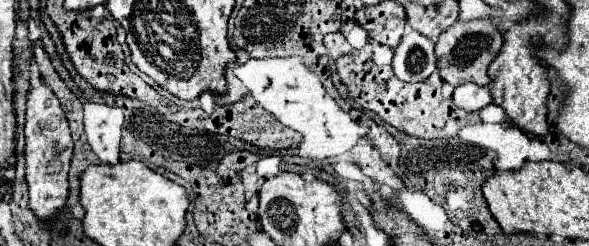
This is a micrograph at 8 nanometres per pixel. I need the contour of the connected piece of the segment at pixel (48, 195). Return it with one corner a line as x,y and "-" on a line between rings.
41,82
39,86
31,86
27,92
27,118
25,118
25,160
27,160
27,186
29,186
29,206
33,212
45,220
55,218
59,210
65,206
65,198
69,192
67,174
69,160
73,152
73,140
69,134
67,118
61,108
59,98
53,94
53,88

